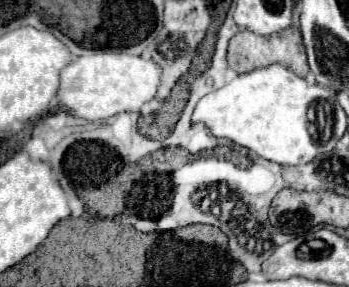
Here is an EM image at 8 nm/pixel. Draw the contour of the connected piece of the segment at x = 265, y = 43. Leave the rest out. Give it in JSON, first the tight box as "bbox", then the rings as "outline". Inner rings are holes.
{"bbox":[227,29,309,77],"outline":[[[285,29],[277,35],[253,35],[251,31],[239,31],[235,37],[231,37],[229,47],[227,47],[227,63],[231,69],[235,69],[237,73],[247,73],[259,67],[267,67],[273,63],[285,65],[289,67],[293,73],[297,73],[299,77],[307,77],[309,73],[309,65],[307,65],[307,55],[305,55],[305,45],[301,39],[301,31],[299,29]]]}

